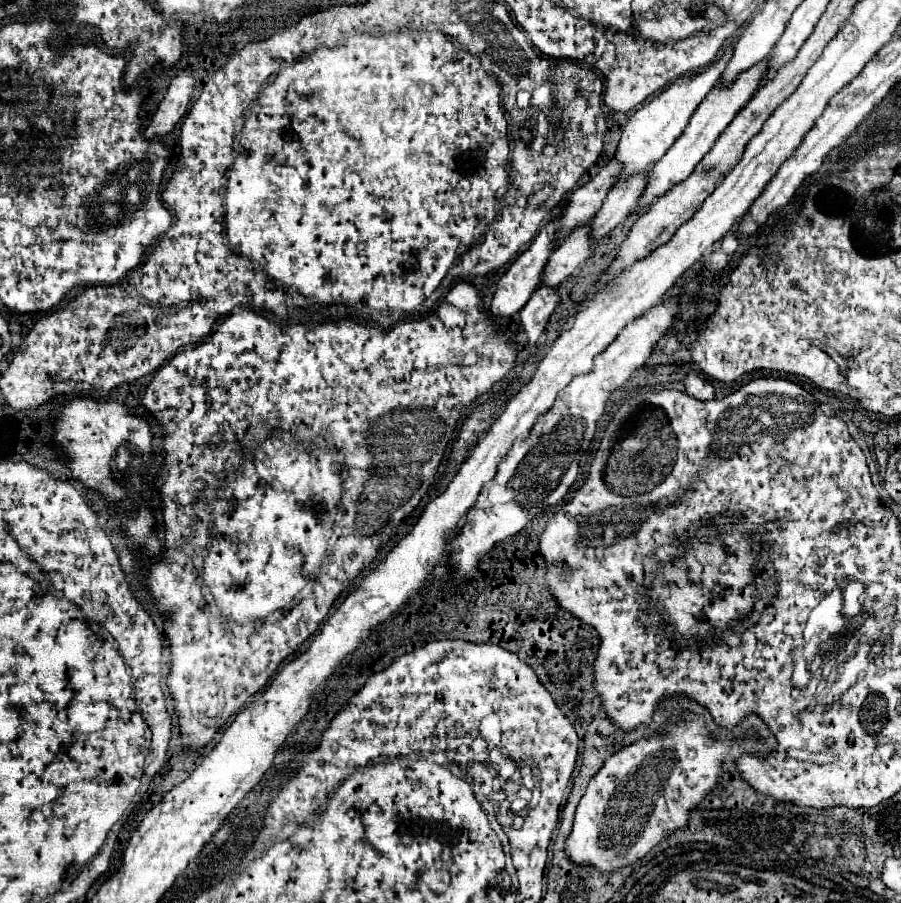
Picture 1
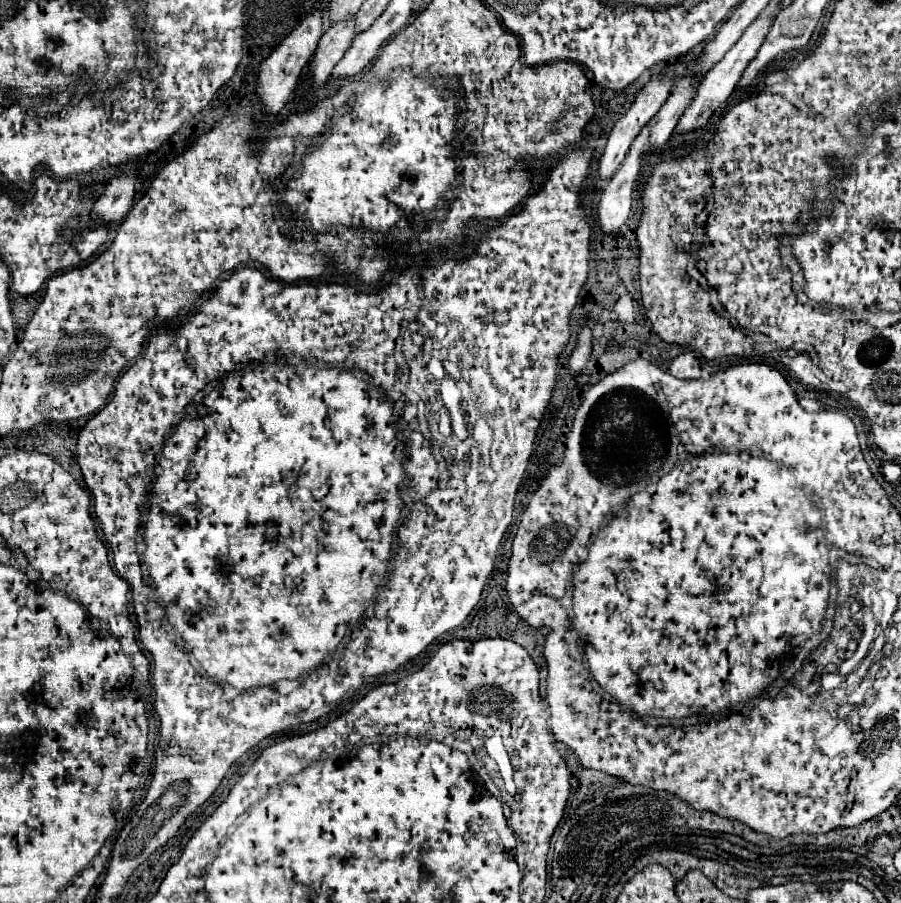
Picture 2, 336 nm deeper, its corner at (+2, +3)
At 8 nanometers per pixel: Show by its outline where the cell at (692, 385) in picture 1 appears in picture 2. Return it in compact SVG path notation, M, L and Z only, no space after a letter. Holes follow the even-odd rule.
M692 351L682 353L682 355L678 355L678 357L672 361L670 373L672 373L674 377L678 377L678 379L700 379L698 359L694 357Z

